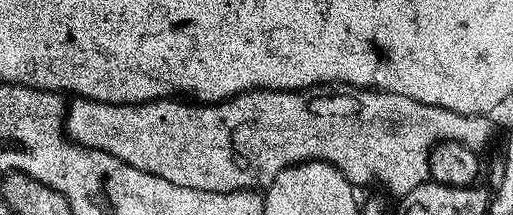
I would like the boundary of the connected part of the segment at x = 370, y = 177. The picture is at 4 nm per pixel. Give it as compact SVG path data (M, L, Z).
M345 86L311 88L309 92L245 92L222 104L183 102L178 98L151 104L101 104L78 98L73 103L66 114L66 134L81 148L107 152L136 170L144 170L144 174L172 182L172 186L216 194L266 190L284 170L313 162L330 164L355 186L374 184L379 180L388 191L395 192L395 197L401 198L431 183L430 152L433 148L439 144L459 144L483 150L494 136L490 116L452 114L452 110L424 106L400 94Z

